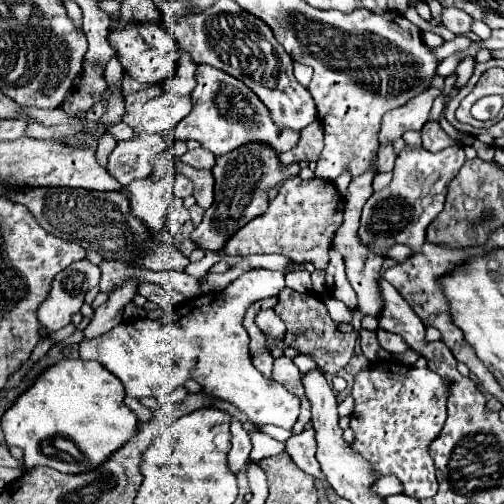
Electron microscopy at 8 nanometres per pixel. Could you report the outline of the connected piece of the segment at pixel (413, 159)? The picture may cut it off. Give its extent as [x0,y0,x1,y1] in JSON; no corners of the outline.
[361,144,465,258]

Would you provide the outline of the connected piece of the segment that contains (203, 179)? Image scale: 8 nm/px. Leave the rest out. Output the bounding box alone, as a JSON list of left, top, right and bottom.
[177,164,213,208]

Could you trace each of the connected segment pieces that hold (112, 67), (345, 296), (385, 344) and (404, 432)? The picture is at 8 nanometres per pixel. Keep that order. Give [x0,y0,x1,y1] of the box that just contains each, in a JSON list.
[[105,54,123,84],[327,250,357,310],[377,328,407,354],[351,362,447,498]]

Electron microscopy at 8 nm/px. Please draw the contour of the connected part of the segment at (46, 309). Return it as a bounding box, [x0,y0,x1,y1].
[37,260,101,334]

